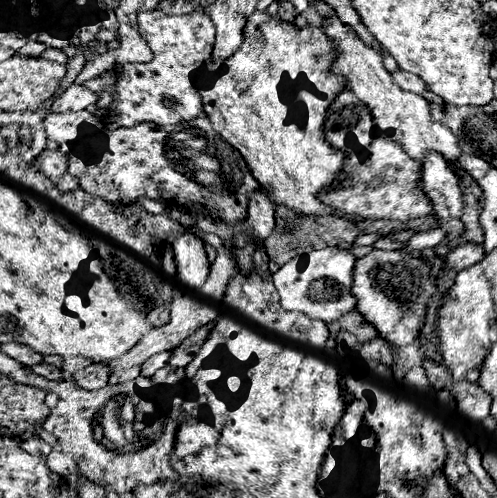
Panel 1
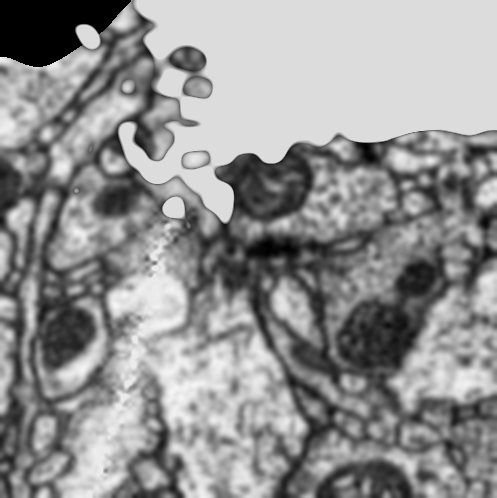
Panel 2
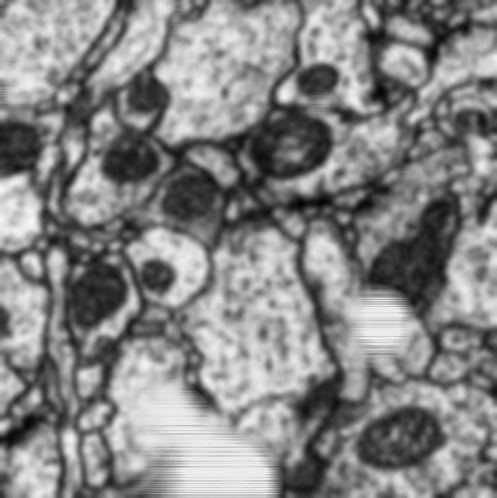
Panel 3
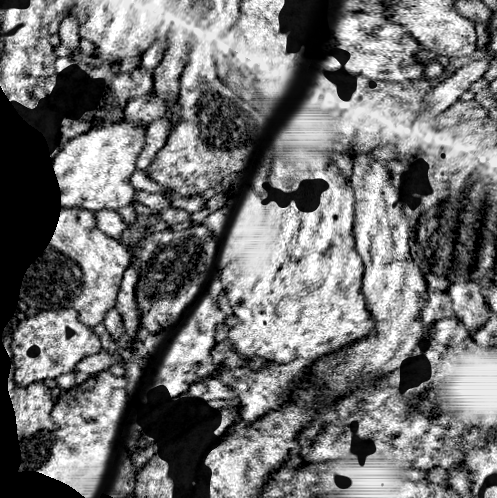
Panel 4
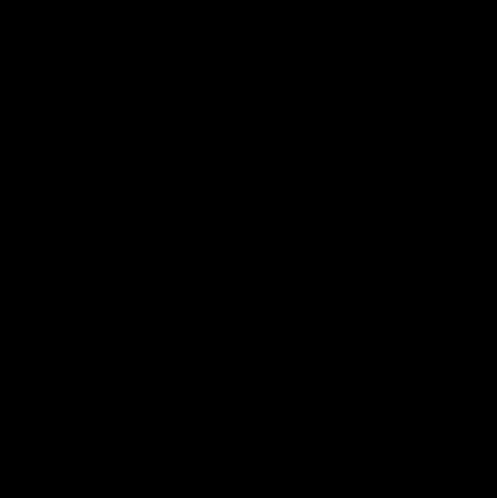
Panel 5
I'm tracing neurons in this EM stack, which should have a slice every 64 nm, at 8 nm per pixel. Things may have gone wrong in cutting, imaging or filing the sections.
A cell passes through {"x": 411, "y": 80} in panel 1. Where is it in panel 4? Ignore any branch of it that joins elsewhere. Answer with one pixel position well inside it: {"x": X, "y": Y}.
{"x": 149, "y": 61}

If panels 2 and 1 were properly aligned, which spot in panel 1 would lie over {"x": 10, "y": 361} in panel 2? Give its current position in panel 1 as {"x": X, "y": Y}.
{"x": 457, "y": 305}

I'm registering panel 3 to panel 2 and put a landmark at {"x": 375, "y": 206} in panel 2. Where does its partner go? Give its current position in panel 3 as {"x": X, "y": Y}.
{"x": 397, "y": 148}

